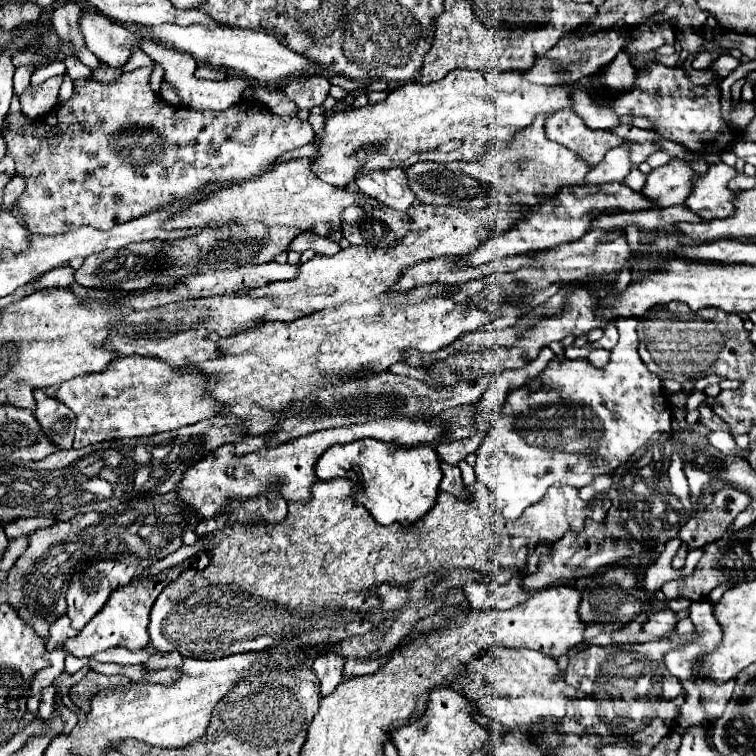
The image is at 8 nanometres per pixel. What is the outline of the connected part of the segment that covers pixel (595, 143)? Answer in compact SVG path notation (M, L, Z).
M557 111L557 115L551 115L545 123L545 133L551 141L583 155L591 165L597 165L603 159L605 149L621 145L621 139L615 133L589 129L575 111Z

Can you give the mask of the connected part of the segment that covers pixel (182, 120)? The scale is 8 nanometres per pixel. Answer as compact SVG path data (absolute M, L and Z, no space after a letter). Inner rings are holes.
M141 67L141 69L135 69L131 73L123 73L123 77L117 83L107 83L105 85L105 83L99 83L99 81L77 81L73 97L65 105L57 105L51 113L43 115L41 119L33 119L31 121L23 113L9 113L9 131L5 133L7 153L15 157L17 175L25 175L27 177L27 189L17 201L17 211L23 213L23 223L29 227L31 233L59 235L59 233L67 233L67 231L71 231L71 229L75 229L79 225L91 225L95 229L109 231L117 223L125 223L125 221L135 219L139 215L147 215L149 211L157 211L161 207L167 207L167 205L175 203L175 199L193 197L199 191L203 191L205 187L227 185L227 183L233 183L233 181L245 181L245 179L259 177L259 175L270 170L275 165L275 161L277 161L277 157L281 153L287 153L287 151L293 151L297 147L303 147L309 141L313 141L313 137L315 137L315 133L313 133L309 123L299 121L299 117L273 115L257 99L241 99L239 103L235 103L231 109L227 109L223 113L215 113L215 111L201 113L201 111L195 111L191 107L161 103L161 97L155 95L149 89L149 75L151 75L151 69L149 67Z

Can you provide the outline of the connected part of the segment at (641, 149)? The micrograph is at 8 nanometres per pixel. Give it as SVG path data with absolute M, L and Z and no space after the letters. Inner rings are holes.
M645 143L645 145L633 145L633 147L631 147L631 159L633 159L635 165L639 165L639 163L643 163L653 151L657 151L657 147L653 147L651 143Z

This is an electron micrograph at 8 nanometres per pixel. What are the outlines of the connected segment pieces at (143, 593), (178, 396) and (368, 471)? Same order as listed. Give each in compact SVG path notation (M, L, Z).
M191 561L181 563L173 569L167 569L163 573L159 573L153 579L133 579L133 583L117 589L111 597L109 603L105 603L103 611L95 615L95 619L85 625L77 637L69 639L63 643L63 649L75 657L91 657L95 653L113 649L113 647L125 647L129 651L139 651L139 649L147 649L149 647L149 633L147 633L147 625L149 625L149 611L155 603L155 599L159 597L159 593L171 583L175 581L183 571L187 571L191 567Z
M119 357L107 371L81 375L61 383L55 397L77 415L73 447L81 449L101 441L145 437L161 431L173 431L221 413L203 391L197 391L193 375L177 375L177 367L159 357Z
M359 439L349 445L329 447L325 455L321 455L315 473L319 481L331 481L337 477L357 481L359 487L353 487L353 501L367 507L377 523L391 525L397 521L403 527L409 527L427 515L437 503L435 499L439 497L439 483L443 477L439 467L441 461L429 445L397 449L375 439Z

